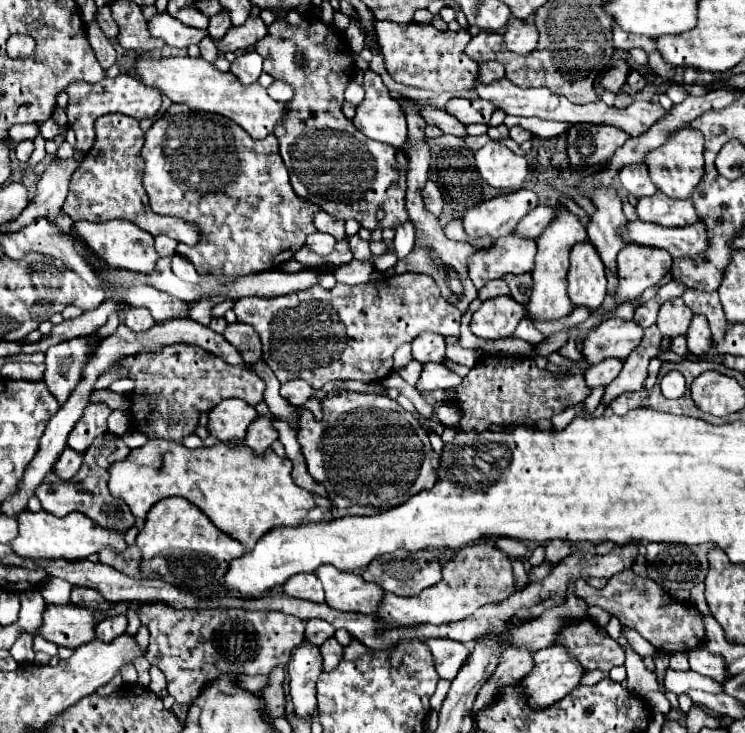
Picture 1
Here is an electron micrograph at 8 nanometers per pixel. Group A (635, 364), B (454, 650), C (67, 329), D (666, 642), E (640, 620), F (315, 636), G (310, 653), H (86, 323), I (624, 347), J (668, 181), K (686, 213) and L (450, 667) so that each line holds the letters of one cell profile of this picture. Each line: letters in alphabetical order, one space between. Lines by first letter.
A
B L
C H
D E
F
G
I
J
K

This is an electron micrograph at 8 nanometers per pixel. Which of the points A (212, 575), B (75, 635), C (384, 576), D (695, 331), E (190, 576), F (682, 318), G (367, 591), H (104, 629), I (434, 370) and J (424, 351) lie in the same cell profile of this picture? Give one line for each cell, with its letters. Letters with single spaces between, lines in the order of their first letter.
A E
B
C
D
F
G
H
I
J

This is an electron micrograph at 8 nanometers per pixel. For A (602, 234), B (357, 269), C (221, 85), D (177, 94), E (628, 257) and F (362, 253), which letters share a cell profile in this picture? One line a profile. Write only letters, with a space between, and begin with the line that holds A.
A
B
C D
E
F

